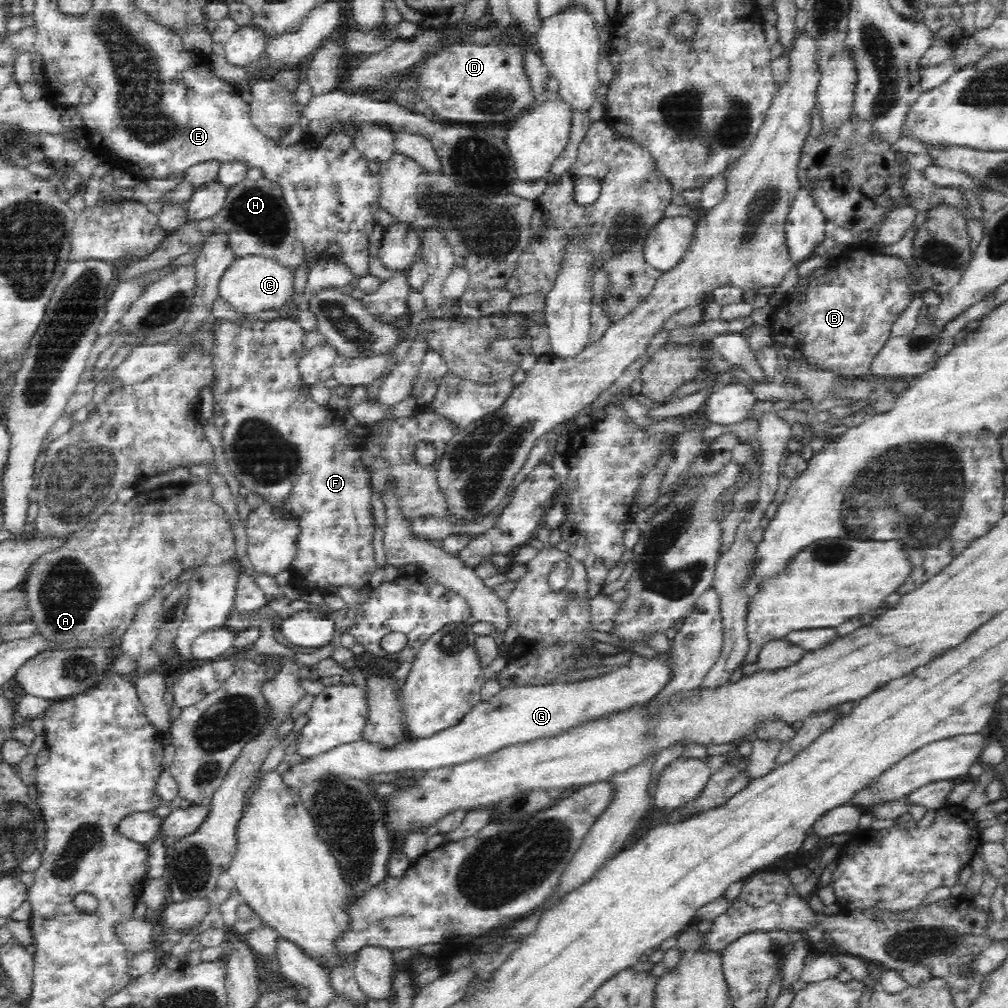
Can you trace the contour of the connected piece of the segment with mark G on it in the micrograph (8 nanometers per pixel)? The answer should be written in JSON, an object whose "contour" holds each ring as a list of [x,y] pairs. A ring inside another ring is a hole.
{"contour":[[[635,653],[625,667],[594,678],[581,677],[563,680],[562,683],[540,686],[516,686],[511,683],[509,689],[501,689],[488,702],[480,701],[471,708],[460,724],[447,728],[439,735],[426,740],[413,740],[402,744],[393,751],[378,751],[374,746],[364,742],[348,742],[317,755],[305,763],[283,769],[285,781],[297,786],[302,774],[313,776],[333,770],[339,774],[349,774],[366,778],[368,774],[405,769],[442,769],[457,764],[472,763],[473,760],[493,755],[502,748],[516,744],[536,744],[558,740],[570,734],[574,728],[596,722],[606,717],[625,713],[648,702],[662,684],[668,680],[668,669],[660,657],[641,657]]]}

